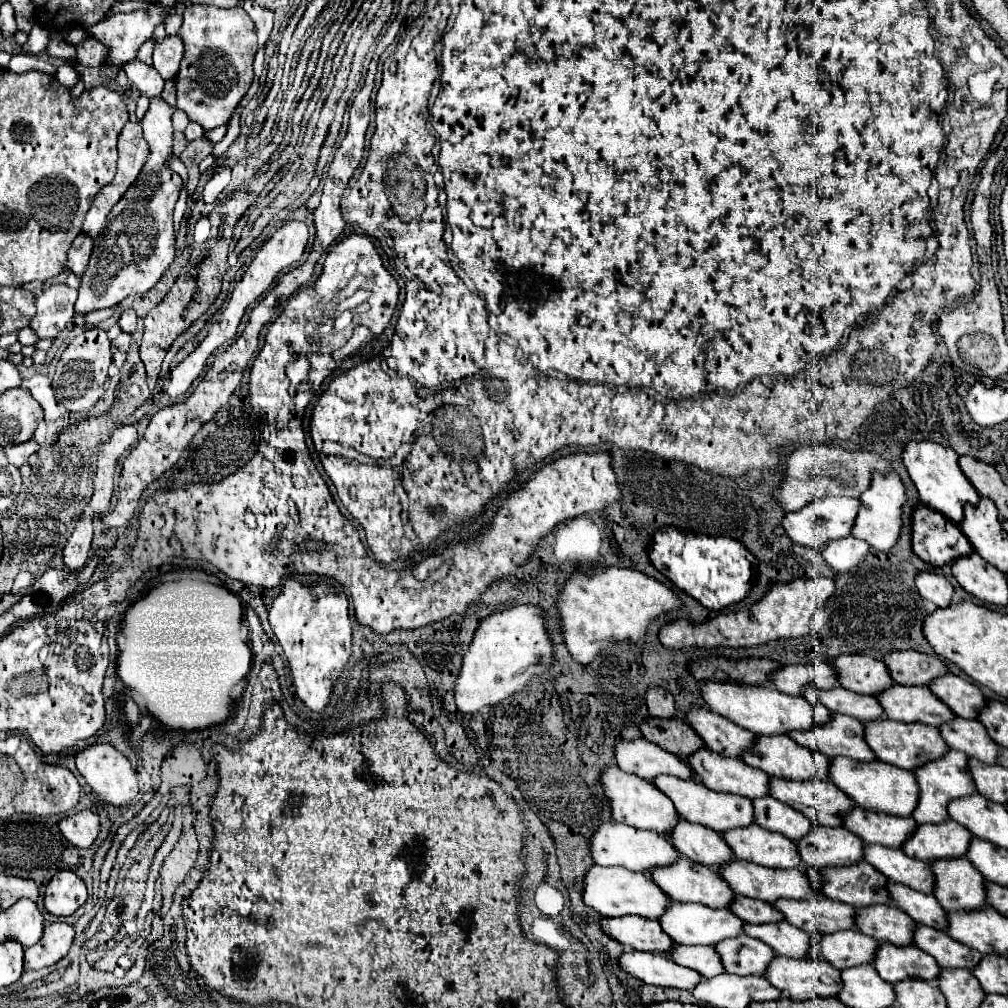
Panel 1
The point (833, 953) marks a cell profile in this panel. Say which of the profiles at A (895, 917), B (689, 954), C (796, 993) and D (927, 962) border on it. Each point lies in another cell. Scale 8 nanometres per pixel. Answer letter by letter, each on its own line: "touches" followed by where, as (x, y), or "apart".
A: touches (869, 935)
B: apart
C: touches (829, 962)
D: touches (876, 953)

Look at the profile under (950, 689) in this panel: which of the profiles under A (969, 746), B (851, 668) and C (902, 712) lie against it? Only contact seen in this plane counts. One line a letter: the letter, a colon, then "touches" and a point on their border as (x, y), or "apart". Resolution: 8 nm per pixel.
A: touches (967, 718)
B: apart
C: touches (942, 701)

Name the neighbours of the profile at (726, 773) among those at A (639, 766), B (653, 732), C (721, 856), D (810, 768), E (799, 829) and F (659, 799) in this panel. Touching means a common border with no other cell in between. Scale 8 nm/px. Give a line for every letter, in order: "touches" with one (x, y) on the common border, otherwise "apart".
A: touches (690, 767)
B: touches (695, 752)
C: apart
D: touches (756, 768)
E: touches (760, 797)
F: apart

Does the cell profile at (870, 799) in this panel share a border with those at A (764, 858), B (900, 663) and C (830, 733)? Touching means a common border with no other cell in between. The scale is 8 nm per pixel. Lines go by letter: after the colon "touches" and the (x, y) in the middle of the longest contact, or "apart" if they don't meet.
A: apart
B: apart
C: touches (853, 758)

